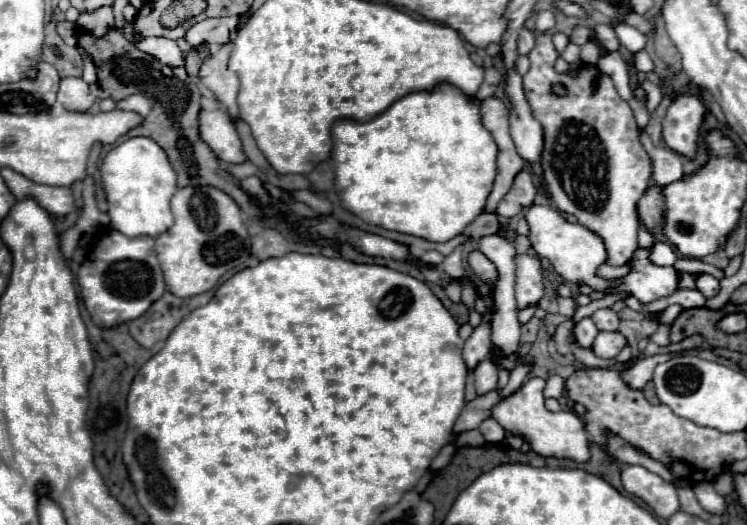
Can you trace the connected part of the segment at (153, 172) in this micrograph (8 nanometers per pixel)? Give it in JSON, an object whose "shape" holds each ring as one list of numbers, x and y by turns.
{"shape":[[133,136,111,148,101,164,103,192,107,198,107,214,111,228,125,236,159,236,173,226,169,200,177,190,177,174,165,150,147,136]]}

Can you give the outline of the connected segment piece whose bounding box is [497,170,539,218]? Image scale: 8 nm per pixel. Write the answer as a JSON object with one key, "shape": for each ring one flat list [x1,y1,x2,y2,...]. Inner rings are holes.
{"shape":[[521,170,513,180,511,190,501,198,501,202,497,206,497,214,503,218,511,218,511,216,523,212,523,208,533,204,537,192,539,192,539,188,533,180,533,174,529,170]]}

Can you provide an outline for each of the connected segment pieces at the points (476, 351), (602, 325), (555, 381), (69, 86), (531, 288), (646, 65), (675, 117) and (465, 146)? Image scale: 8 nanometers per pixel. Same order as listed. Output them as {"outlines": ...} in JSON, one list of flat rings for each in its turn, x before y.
{"outlines":[[[485,312,481,316,481,324,473,328,473,334,465,340,463,346,463,360,467,368,475,368,481,360,489,358,489,332,491,332,491,312]],[[601,308,601,310,593,312,591,318,593,318,593,322,597,324,599,330,609,330,609,332,619,330,619,316,611,308]],[[558,375,550,376,546,381,543,394,545,398,559,399,564,391,565,380]],[[63,78,59,84,57,100,65,106,65,110,87,112,93,106,95,96,89,92,87,82,81,78]],[[517,254,515,258,517,272,515,272,515,296,517,308,523,310,529,304,537,304,543,298,543,268,541,260,533,254]],[[644,50,634,54,633,65,639,72,651,72,654,69,652,60,647,56]],[[679,96,675,102,669,104,663,120,665,142,687,158,693,158,699,142,703,114,705,104,701,96]],[[439,84,433,92,407,94,403,98,399,98,397,102,393,102,381,116,377,116,369,122,337,120,331,128,331,138,335,138,331,160,335,164,335,192,339,194,341,206,345,210,353,212,355,216,359,216,367,224,375,224,375,226,381,226,385,230,395,230,395,232,403,232,403,234,411,234,411,236,419,236,419,238,425,238,429,242,447,242,447,240,455,238,457,234,461,234,465,230,465,226,469,222,473,222,475,216,485,208,485,200,487,200,487,196,493,188,493,180,495,180,495,174,497,174,497,164,495,164,497,146,495,146,489,130,485,130,485,126,481,124,479,100,475,100,475,98,469,100,453,84]]]}

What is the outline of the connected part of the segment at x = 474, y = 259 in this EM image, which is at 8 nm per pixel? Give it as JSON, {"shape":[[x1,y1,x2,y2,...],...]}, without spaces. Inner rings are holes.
{"shape":[[481,250,469,252,467,262,469,262,469,268,473,270,475,278,477,278,479,282,487,284,487,286,489,286,489,296,493,296,495,282,497,282,497,278,499,278,497,268,493,266,493,262,489,262,489,258,485,258,485,254,481,254]]}

